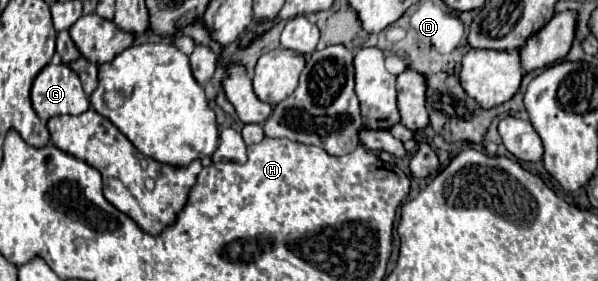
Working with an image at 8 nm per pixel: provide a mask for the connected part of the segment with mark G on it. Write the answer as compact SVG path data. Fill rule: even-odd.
M61 61L41 69L31 87L31 101L41 121L55 115L79 115L91 107L77 73Z

